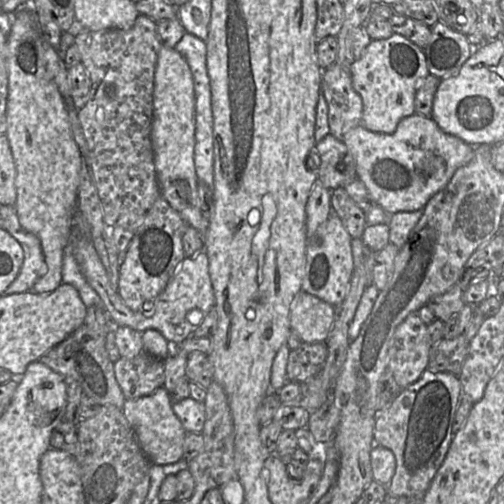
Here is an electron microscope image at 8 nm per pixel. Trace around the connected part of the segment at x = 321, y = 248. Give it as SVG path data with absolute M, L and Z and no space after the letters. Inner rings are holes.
M331 212L312 236L309 236L305 251L305 267L301 290L337 307L349 289L354 271L351 247L352 237L337 214Z

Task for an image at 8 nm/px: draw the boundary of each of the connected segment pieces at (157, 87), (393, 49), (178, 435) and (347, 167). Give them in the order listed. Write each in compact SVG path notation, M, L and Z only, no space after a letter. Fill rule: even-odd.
M165 45L161 46L155 69L151 142L161 196L180 214L187 225L204 235L208 227L208 220L202 216L199 209L198 180L194 165L195 93L193 74L186 59L175 48Z
M394 33L388 39L372 40L350 68L352 86L363 102L362 125L369 131L392 134L400 120L415 113L417 83L429 74L424 49L404 36Z
M160 387L148 396L126 399L122 413L151 464L167 465L184 458L183 445L187 432L172 410L170 392L166 388Z
M329 133L314 150L321 158L317 179L324 187L334 190L358 179L355 160L342 140Z

